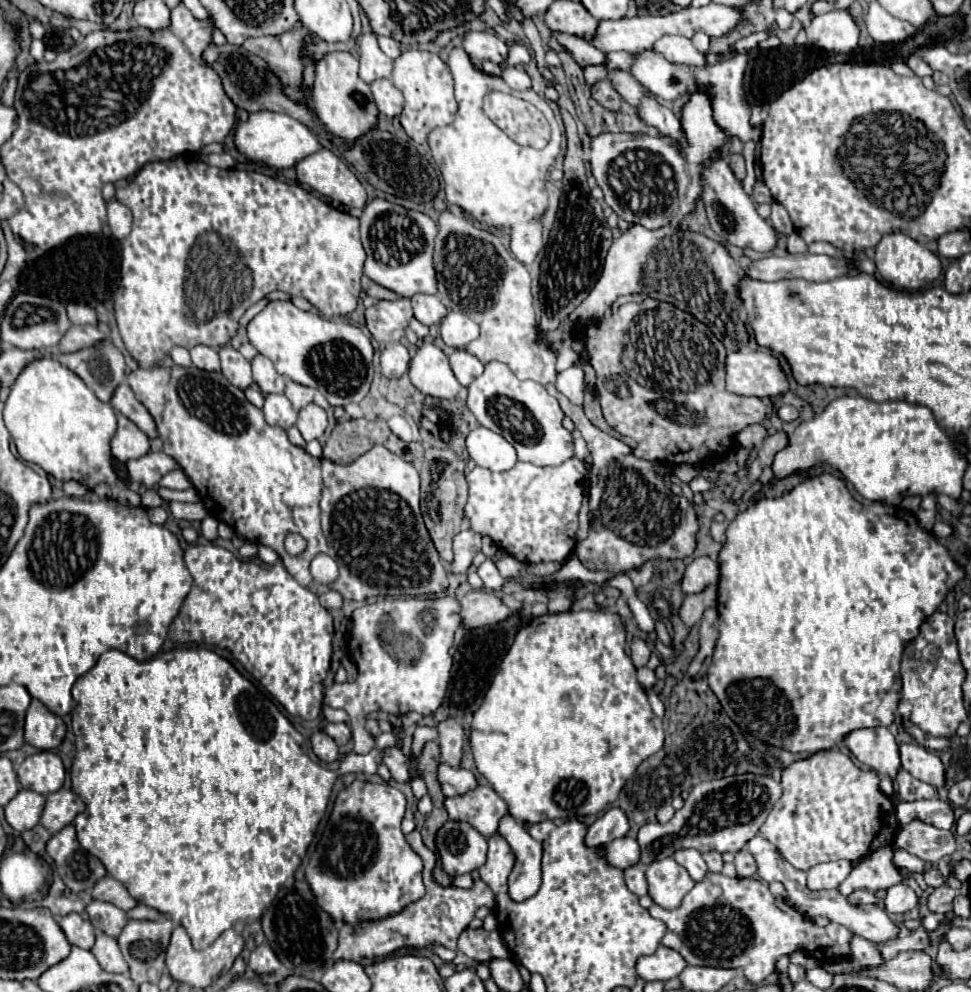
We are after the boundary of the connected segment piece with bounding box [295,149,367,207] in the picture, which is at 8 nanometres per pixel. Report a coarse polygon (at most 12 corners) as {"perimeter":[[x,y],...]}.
{"perimeter":[[329,149],[295,163],[297,181],[347,207],[367,193]]}

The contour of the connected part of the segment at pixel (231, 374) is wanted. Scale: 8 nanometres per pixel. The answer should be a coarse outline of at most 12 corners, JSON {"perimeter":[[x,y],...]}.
{"perimeter":[[231,345],[219,349],[221,371],[245,391],[253,383],[251,363]]}

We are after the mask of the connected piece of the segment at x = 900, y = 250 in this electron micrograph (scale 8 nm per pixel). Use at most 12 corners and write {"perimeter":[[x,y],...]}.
{"perimeter":[[903,233],[875,249],[877,273],[895,289],[923,289],[939,257]]}

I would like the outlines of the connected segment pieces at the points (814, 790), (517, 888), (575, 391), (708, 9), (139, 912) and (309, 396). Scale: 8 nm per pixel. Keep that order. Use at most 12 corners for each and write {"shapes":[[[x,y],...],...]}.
{"shapes":[[[841,751],[783,771],[759,835],[797,869],[893,843],[877,773]],[[511,815],[497,831],[517,855],[509,895],[525,901],[541,887],[541,843]],[[579,367],[559,373],[555,385],[571,403],[583,405],[585,383]],[[717,3],[601,21],[601,51],[643,51],[663,35],[723,37],[743,21]],[[137,905],[129,919],[159,919],[159,911]],[[287,381],[285,397],[295,411],[309,403],[329,407],[317,389]]]}

